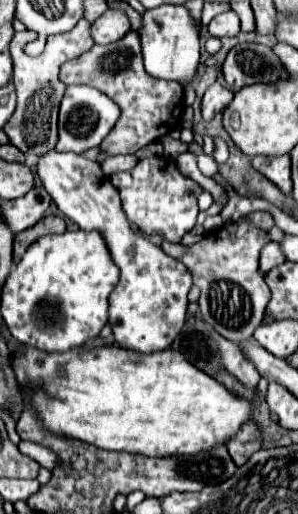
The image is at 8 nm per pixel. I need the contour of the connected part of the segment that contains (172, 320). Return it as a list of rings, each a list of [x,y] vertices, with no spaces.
[[[52,149],[46,155],[38,157],[36,173],[44,189],[54,199],[56,207],[68,219],[72,219],[84,231],[96,229],[104,235],[114,263],[120,267],[120,281],[110,293],[108,319],[116,345],[140,353],[168,349],[178,331],[182,331],[186,319],[188,291],[192,287],[192,277],[186,265],[166,255],[160,247],[132,233],[130,223],[122,211],[118,191],[102,173],[98,163],[88,161],[76,153],[60,153]]]

